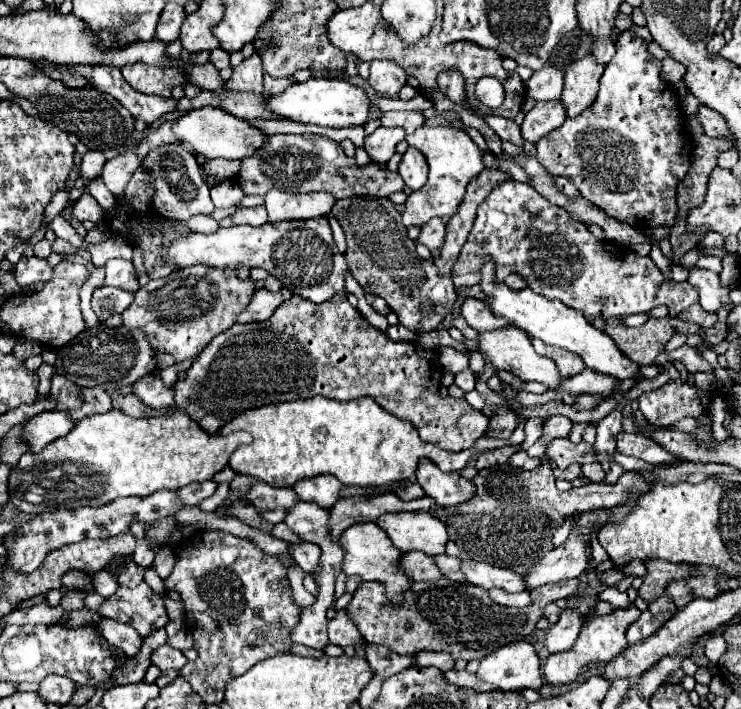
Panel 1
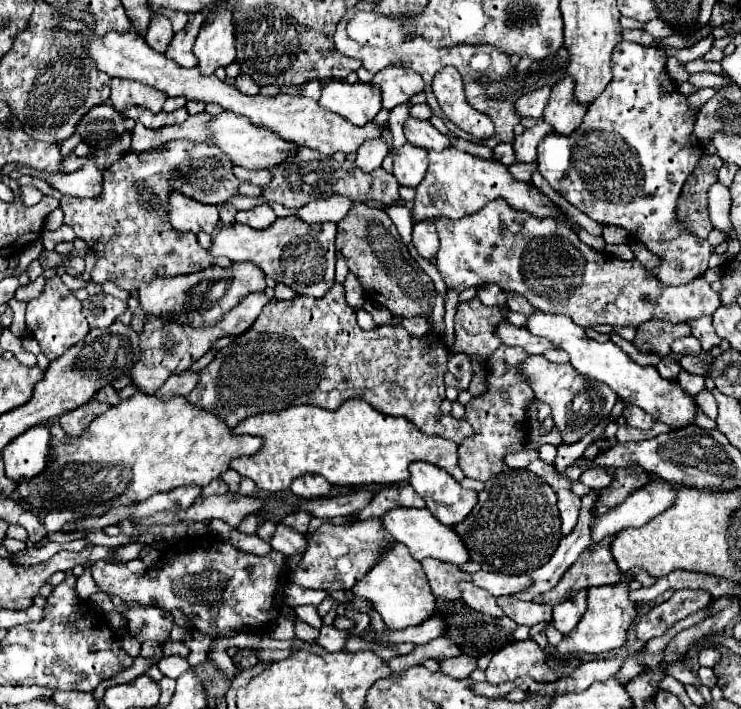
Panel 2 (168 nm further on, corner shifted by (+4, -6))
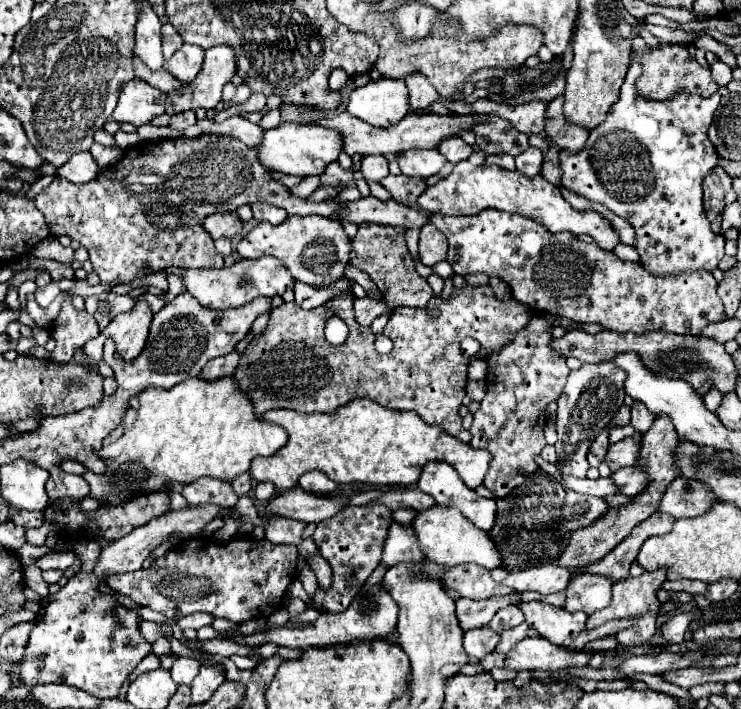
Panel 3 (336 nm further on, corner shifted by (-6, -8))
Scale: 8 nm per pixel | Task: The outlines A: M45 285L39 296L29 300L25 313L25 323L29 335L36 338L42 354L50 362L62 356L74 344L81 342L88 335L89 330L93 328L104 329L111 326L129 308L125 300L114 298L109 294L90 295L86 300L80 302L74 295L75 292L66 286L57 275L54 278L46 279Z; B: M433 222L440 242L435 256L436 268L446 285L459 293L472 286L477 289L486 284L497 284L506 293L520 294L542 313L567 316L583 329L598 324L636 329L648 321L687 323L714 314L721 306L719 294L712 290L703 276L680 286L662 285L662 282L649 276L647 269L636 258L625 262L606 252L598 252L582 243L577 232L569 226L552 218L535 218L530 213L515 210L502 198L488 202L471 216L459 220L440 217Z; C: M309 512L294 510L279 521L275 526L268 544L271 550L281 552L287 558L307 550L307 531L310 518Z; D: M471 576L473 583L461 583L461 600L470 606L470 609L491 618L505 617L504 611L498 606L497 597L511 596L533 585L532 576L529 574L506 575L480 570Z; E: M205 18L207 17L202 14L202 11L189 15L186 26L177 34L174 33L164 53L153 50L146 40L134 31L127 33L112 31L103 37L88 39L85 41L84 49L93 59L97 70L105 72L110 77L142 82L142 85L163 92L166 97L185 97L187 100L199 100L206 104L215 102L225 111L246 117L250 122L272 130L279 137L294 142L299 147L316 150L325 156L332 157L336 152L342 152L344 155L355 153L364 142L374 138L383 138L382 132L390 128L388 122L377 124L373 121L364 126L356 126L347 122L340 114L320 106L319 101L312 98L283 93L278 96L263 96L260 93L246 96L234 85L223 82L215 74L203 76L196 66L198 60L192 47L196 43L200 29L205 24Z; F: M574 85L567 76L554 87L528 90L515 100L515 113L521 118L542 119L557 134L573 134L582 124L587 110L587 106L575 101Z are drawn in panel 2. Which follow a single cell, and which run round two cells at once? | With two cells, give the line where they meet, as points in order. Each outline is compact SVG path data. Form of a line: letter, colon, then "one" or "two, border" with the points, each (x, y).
A: two, border (81, 302), (81, 313), (85, 317), (90, 329)
B: one
C: two, border (281, 521), (293, 526), (306, 535)
D: two, border (473, 584), (478, 585), (496, 597)
E: two, border (164, 53), (181, 67), (195, 66)
F: two, border (551, 87), (541, 113), (541, 118)

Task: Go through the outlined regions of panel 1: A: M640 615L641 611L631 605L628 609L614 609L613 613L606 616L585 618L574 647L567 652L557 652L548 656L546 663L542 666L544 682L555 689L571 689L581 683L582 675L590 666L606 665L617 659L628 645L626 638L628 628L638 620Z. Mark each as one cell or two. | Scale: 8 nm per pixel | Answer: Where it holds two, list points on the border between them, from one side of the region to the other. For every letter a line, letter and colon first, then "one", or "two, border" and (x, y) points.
A: one

